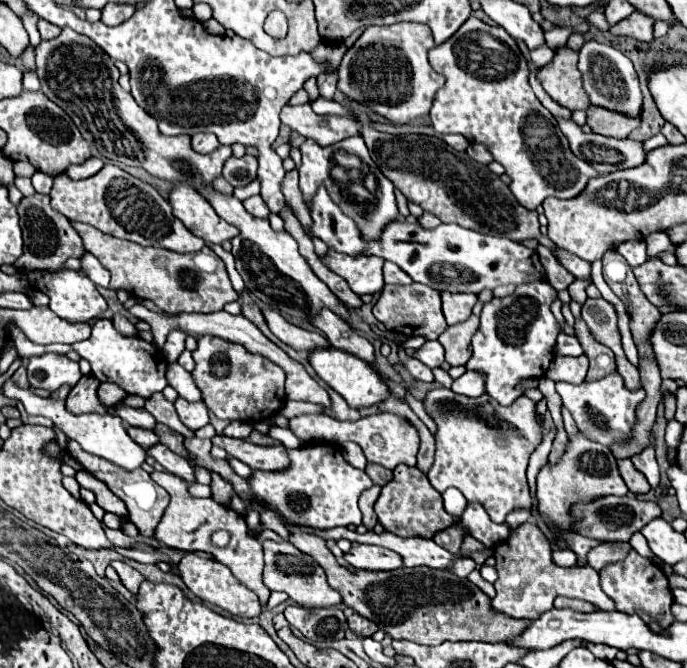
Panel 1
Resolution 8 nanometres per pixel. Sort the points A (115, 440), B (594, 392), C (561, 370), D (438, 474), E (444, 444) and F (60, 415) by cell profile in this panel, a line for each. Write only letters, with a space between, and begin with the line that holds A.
A F
B
C
D E

